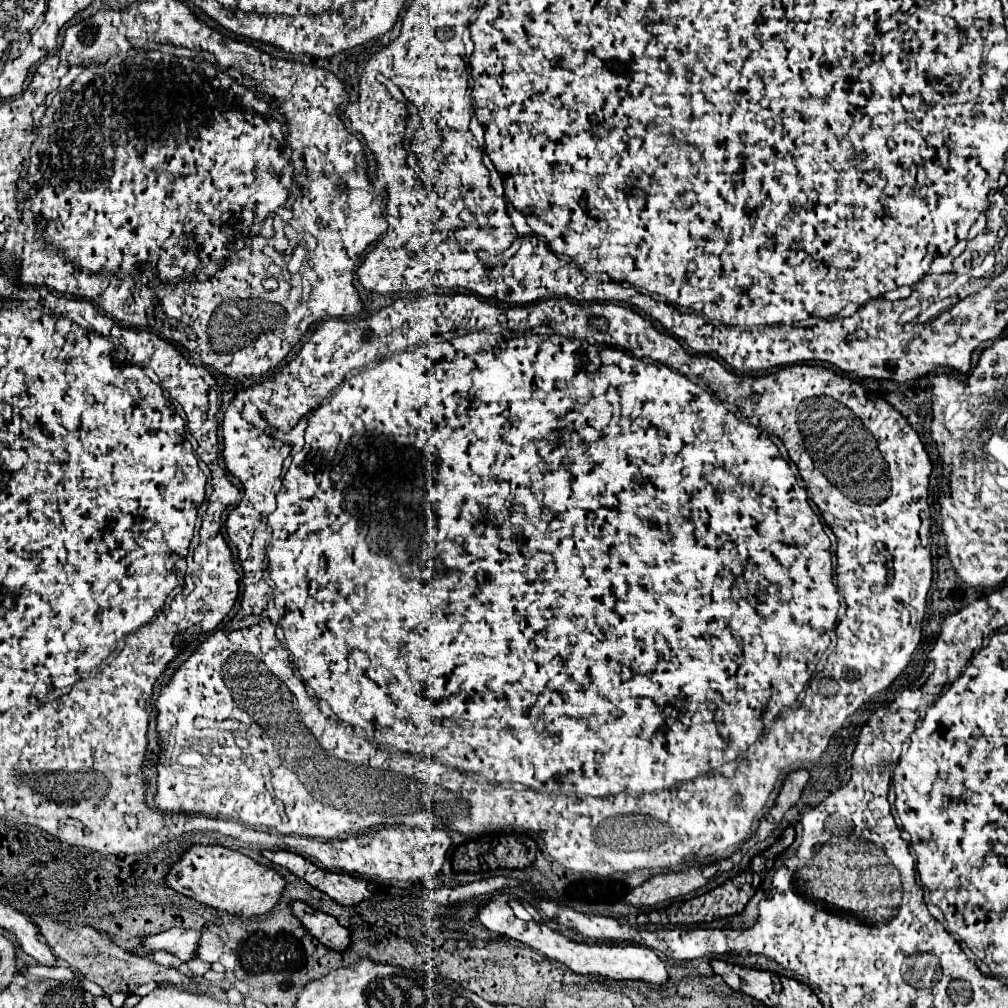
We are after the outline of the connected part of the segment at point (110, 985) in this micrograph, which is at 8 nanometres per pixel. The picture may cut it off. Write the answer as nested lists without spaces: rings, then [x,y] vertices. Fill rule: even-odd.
[[[32,915],[30,921],[40,929],[40,933],[46,937],[46,943],[52,947],[54,955],[64,959],[72,969],[78,969],[86,979],[94,981],[96,985],[102,987],[102,991],[106,995],[112,995],[112,993],[134,993],[140,985],[144,983],[150,983],[150,981],[156,981],[156,983],[170,983],[170,985],[182,985],[184,989],[190,989],[190,991],[198,991],[198,983],[180,973],[178,969],[168,969],[168,967],[160,967],[156,965],[150,957],[138,957],[130,951],[124,951],[122,947],[116,947],[110,943],[110,939],[102,933],[98,933],[96,929],[92,927],[80,927],[80,929],[62,929],[58,923],[52,923],[50,919],[42,917],[42,915]]]

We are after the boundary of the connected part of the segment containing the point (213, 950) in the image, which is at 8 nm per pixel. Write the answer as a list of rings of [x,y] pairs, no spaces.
[[[204,931],[200,941],[198,941],[198,953],[194,955],[194,959],[206,961],[206,963],[214,963],[218,961],[218,957],[226,951],[222,939],[210,931]]]

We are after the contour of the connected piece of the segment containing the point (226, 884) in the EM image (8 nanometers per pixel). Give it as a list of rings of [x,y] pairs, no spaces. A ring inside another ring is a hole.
[[[220,845],[190,847],[184,857],[172,865],[166,883],[174,891],[196,899],[202,905],[236,917],[258,917],[270,913],[286,891],[286,879],[278,871]]]

